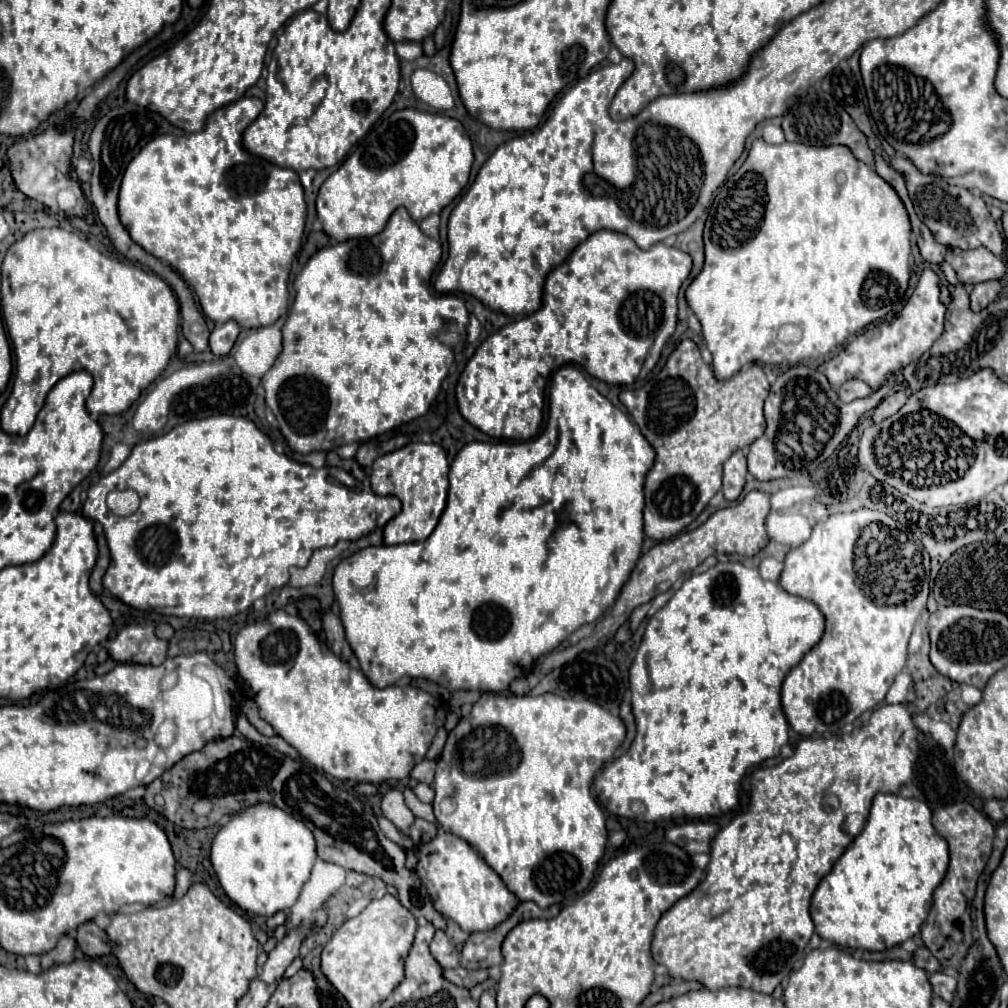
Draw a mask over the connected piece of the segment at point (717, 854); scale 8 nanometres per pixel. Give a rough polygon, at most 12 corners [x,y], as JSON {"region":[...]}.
{"region":[[879,706],[751,774],[653,960],[773,994],[917,728]]}

